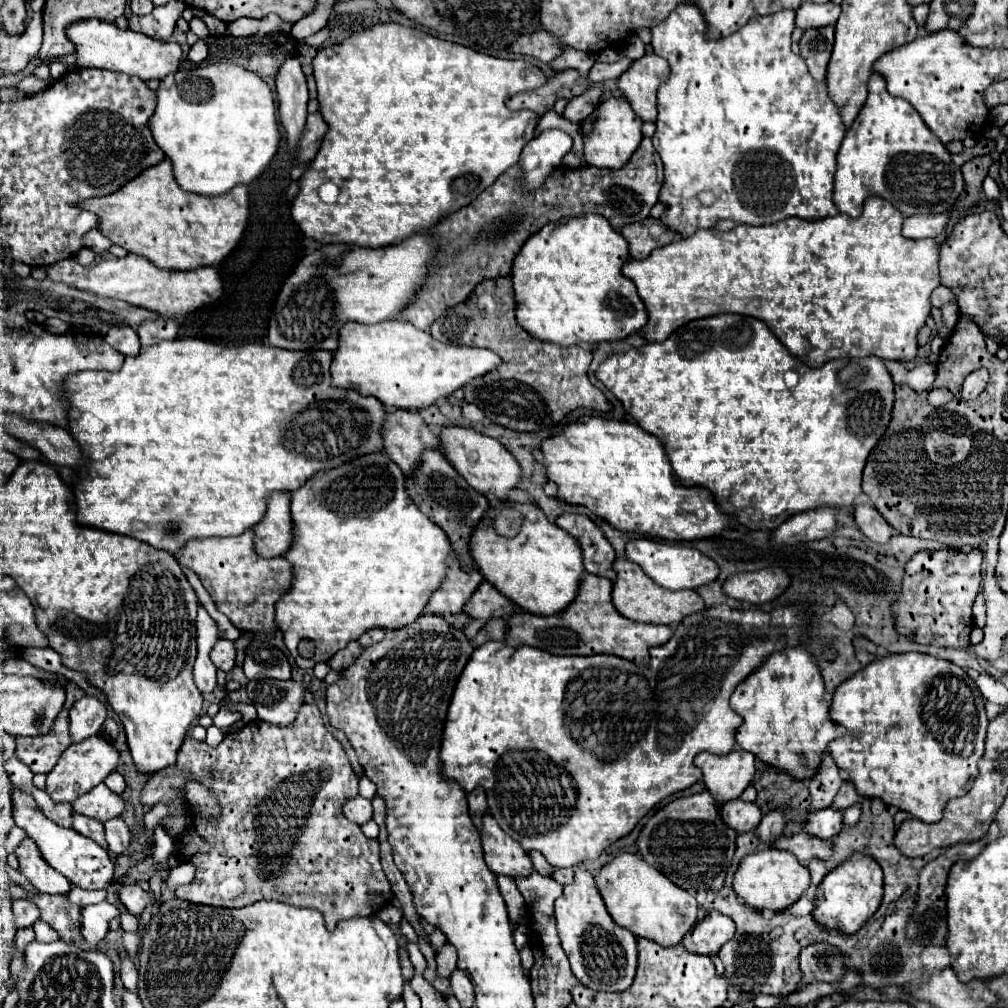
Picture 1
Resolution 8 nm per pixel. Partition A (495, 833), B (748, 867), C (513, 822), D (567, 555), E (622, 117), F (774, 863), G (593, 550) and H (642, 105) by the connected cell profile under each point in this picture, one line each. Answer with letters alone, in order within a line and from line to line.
A
B F
C
D
E
G
H

